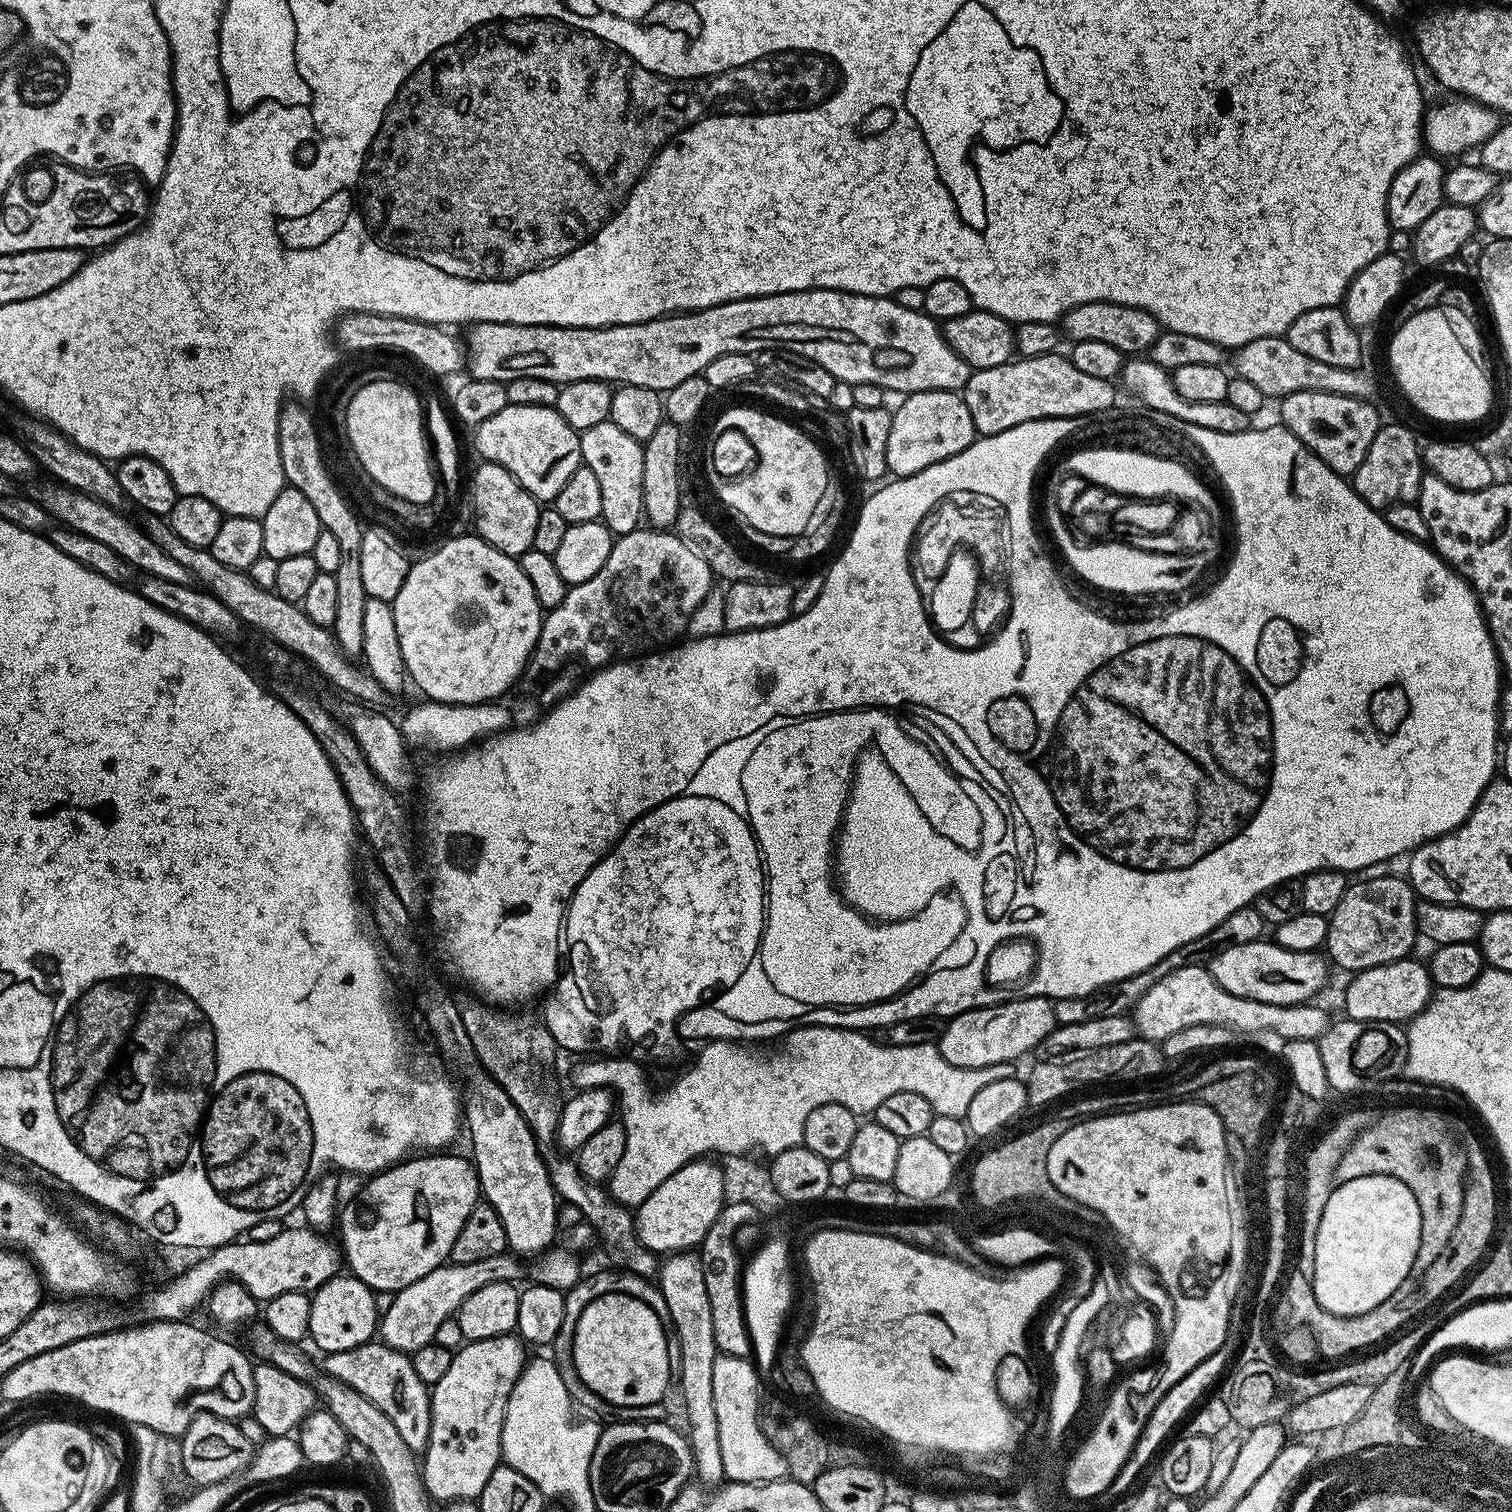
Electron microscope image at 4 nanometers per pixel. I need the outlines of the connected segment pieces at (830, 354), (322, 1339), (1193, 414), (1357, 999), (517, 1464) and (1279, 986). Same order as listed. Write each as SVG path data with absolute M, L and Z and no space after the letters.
M812 288L809 292L787 292L786 294L770 294L769 296L751 296L745 300L731 300L713 308L701 308L695 312L661 316L658 320L647 320L641 324L615 324L609 328L559 328L553 324L473 324L467 329L466 336L466 368L471 379L474 380L503 380L505 382L514 378L542 378L554 382L557 386L569 384L571 380L603 380L612 386L629 384L630 386L646 386L650 390L661 394L670 391L678 382L686 382L686 378L699 376L703 373L714 358L722 358L722 354L759 354L773 350L790 350L794 354L802 354L818 366L826 366L830 374L837 380L844 380L847 384L873 384L894 390L897 394L909 392L929 392L942 390L943 392L960 392L964 383L968 381L970 369L968 363L954 351L946 342L941 325L924 311L915 312L906 310L906 306L898 306L895 298L886 296L859 296L853 292L835 292L829 288Z
M351 1274L331 1276L322 1287L311 1293L311 1298L308 1336L321 1348L321 1353L354 1350L358 1346L369 1343L377 1335L377 1293L366 1287L356 1276Z
M1147 358L1129 359L1127 363L1125 363L1124 371L1120 373L1118 380L1119 383L1122 385L1122 388L1122 383L1124 383L1125 390L1128 391L1130 395L1137 396L1137 398L1145 404L1145 406L1143 405L1145 409L1152 408L1148 410L1151 410L1153 413L1161 412L1162 414L1166 414L1167 416L1173 416L1174 418L1178 418L1180 420L1181 425L1193 424L1194 426L1202 426L1202 430L1218 430L1218 434L1238 434L1239 432L1247 432L1250 427L1250 417L1248 417L1246 414L1242 414L1242 410L1237 410L1236 407L1230 406L1230 402L1228 400L1219 400L1218 402L1190 402L1189 400L1184 398L1182 394L1178 394L1178 390L1174 390L1174 382L1172 381L1169 372L1167 372L1166 369L1164 369L1162 366L1158 366L1157 364L1155 364L1153 360Z
M1405 958L1395 960L1389 964L1382 966L1374 966L1367 968L1361 972L1355 973L1351 977L1352 980L1348 984L1348 989L1344 992L1344 1008L1347 1019L1349 1020L1365 1020L1366 1022L1390 1022L1391 1024L1403 1025L1410 1022L1416 1017L1420 1011L1428 1005L1429 1000L1434 995L1434 985L1432 975L1428 973L1427 963L1412 960L1413 958Z
M529 1359L508 1396L500 1454L507 1467L526 1474L544 1497L561 1496L580 1508L592 1504L590 1458L601 1431L601 1425L572 1424L572 1400L559 1370L548 1360Z
M1261 938L1217 952L1206 965L1208 972L1230 994L1271 1004L1302 1004L1316 998L1328 980L1330 964L1319 951L1286 950L1271 939Z

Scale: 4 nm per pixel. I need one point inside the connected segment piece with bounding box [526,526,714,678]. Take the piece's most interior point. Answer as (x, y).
(652, 583)

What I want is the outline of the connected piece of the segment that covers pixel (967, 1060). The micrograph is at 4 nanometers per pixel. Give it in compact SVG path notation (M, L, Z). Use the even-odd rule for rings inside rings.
M1017 995L1000 1004L985 1004L971 1008L951 1017L943 1025L938 1041L942 1058L954 1066L963 1068L981 1068L998 1066L1019 1061L1019 1056L1027 1052L1035 1053L1040 1044L1056 1029L1054 1003L1045 996Z

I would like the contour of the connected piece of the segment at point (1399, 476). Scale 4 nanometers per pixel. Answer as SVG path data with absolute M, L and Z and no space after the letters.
M1381 423L1378 434L1374 434L1374 442L1370 442L1370 450L1366 450L1366 458L1362 458L1362 466L1353 472L1350 483L1354 491L1370 507L1385 510L1395 504L1416 504L1420 498L1422 478L1426 469L1422 459L1422 448L1416 445L1416 436L1404 424Z

